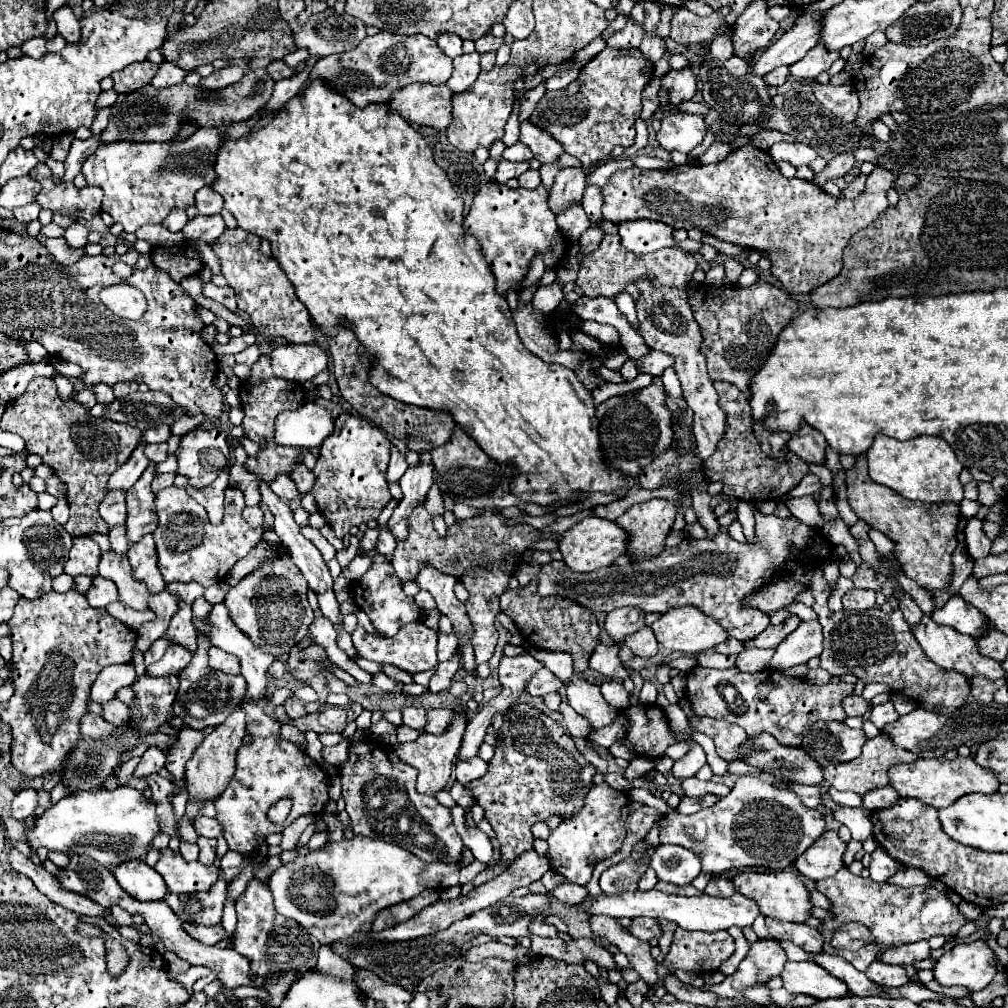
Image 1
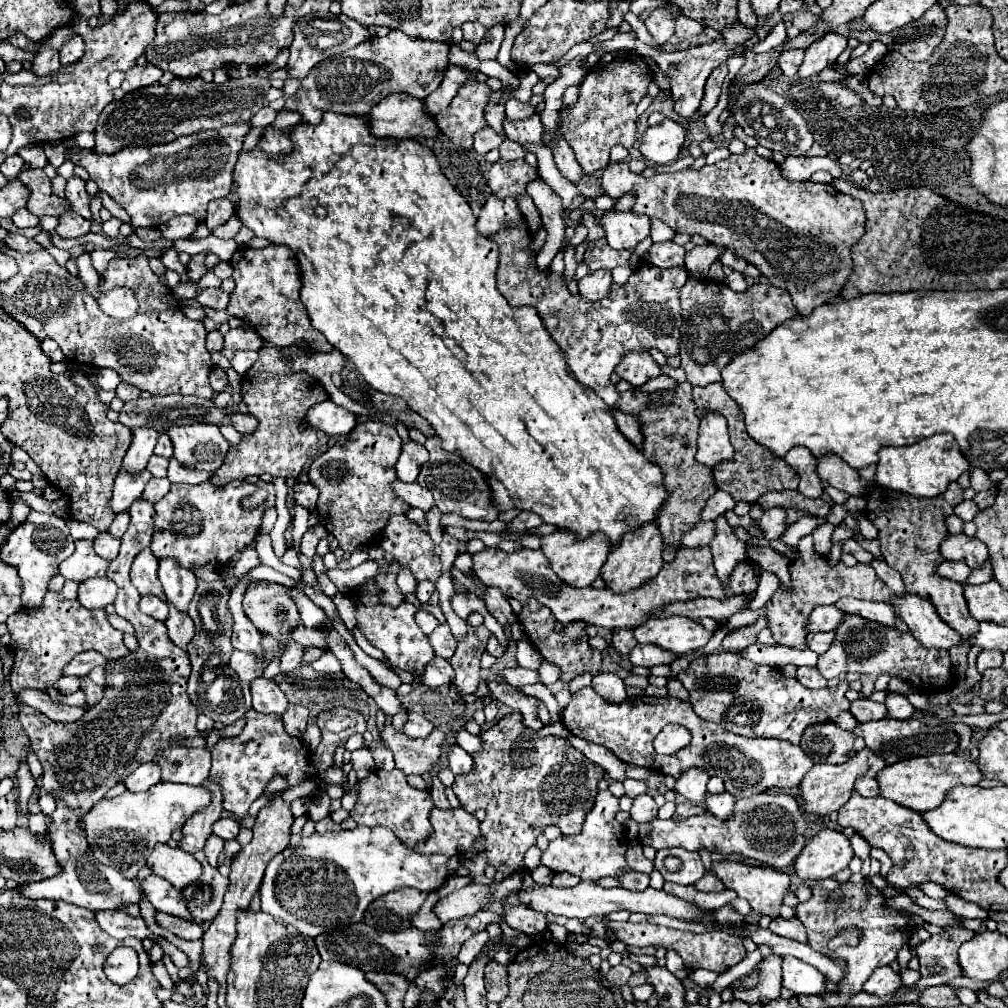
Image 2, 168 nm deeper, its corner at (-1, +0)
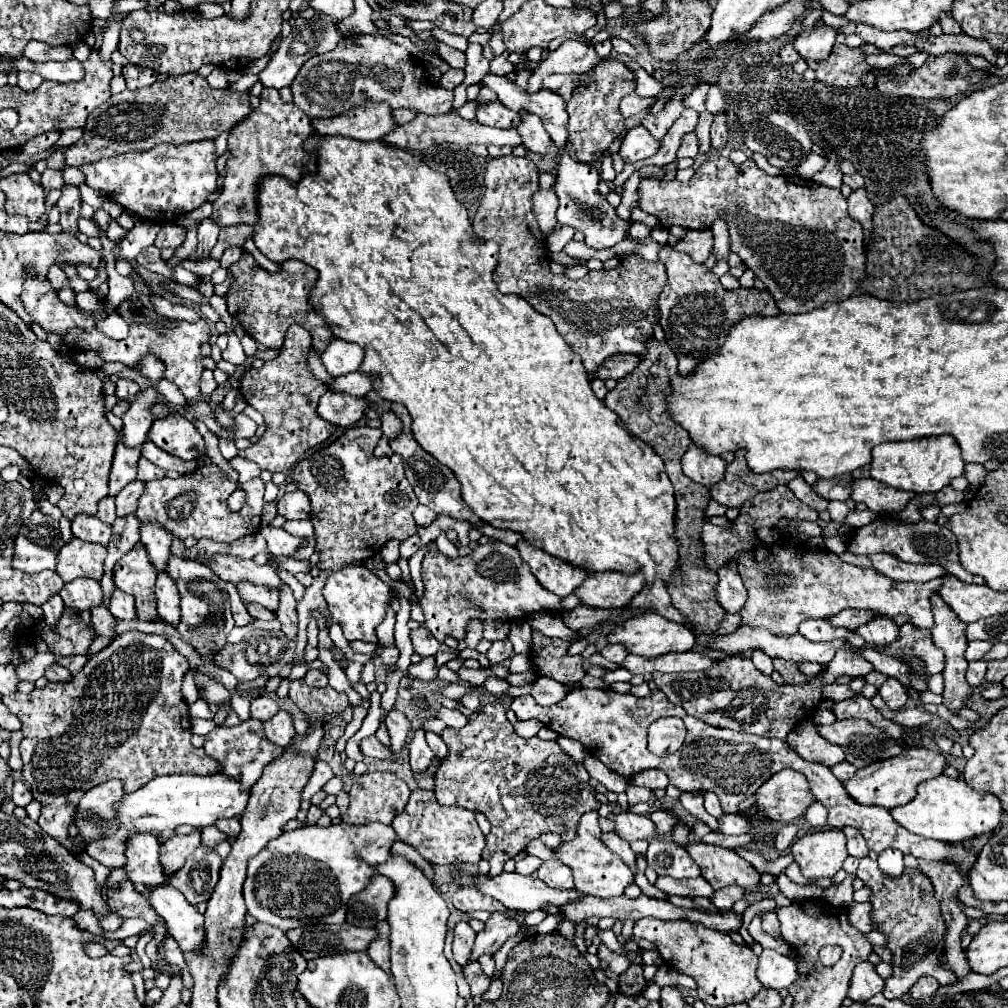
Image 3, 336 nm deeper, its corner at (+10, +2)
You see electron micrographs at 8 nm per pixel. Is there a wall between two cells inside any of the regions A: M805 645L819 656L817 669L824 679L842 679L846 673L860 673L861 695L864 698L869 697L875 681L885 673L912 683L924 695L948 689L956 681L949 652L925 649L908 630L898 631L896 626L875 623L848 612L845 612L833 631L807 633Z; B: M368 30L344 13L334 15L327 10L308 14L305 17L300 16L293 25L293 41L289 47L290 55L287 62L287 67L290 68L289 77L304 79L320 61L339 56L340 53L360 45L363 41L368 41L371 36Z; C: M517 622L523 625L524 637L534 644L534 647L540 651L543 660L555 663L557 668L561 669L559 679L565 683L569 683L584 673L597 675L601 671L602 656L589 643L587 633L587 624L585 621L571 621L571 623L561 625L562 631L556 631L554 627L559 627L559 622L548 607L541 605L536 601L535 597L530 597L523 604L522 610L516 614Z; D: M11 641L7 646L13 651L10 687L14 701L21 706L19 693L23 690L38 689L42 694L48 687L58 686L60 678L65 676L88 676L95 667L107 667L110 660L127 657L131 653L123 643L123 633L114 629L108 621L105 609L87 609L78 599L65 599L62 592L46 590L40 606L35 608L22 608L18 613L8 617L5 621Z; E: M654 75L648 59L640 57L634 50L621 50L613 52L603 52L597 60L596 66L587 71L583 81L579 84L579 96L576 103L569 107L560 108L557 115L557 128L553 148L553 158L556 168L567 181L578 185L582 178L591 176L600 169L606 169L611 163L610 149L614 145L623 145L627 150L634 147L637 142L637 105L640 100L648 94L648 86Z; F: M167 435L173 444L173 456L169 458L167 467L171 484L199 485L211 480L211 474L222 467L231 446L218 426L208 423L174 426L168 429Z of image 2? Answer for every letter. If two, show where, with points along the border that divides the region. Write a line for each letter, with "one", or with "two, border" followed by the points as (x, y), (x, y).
A: two, border (833, 631), (829, 647), (822, 654), (818, 655)
B: one
C: one
D: two, border (111, 659), (97, 650), (82, 650), (63, 668), (62, 673), (64, 676)
E: two, border (557, 132), (571, 148), (584, 175)
F: two, border (173, 455), (181, 466), (197, 471), (206, 471), (210, 474)

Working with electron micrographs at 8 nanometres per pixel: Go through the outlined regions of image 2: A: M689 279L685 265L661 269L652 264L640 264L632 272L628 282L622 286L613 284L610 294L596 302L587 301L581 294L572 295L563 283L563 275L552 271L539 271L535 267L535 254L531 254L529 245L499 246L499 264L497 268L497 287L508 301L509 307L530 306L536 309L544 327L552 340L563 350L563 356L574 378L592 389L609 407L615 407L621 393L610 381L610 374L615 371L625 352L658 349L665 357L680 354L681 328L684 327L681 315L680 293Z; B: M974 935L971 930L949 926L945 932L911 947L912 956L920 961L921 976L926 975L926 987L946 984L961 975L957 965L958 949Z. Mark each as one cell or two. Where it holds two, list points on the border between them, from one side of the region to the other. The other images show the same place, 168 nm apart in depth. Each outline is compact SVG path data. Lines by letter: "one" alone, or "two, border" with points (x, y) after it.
A: one
B: one

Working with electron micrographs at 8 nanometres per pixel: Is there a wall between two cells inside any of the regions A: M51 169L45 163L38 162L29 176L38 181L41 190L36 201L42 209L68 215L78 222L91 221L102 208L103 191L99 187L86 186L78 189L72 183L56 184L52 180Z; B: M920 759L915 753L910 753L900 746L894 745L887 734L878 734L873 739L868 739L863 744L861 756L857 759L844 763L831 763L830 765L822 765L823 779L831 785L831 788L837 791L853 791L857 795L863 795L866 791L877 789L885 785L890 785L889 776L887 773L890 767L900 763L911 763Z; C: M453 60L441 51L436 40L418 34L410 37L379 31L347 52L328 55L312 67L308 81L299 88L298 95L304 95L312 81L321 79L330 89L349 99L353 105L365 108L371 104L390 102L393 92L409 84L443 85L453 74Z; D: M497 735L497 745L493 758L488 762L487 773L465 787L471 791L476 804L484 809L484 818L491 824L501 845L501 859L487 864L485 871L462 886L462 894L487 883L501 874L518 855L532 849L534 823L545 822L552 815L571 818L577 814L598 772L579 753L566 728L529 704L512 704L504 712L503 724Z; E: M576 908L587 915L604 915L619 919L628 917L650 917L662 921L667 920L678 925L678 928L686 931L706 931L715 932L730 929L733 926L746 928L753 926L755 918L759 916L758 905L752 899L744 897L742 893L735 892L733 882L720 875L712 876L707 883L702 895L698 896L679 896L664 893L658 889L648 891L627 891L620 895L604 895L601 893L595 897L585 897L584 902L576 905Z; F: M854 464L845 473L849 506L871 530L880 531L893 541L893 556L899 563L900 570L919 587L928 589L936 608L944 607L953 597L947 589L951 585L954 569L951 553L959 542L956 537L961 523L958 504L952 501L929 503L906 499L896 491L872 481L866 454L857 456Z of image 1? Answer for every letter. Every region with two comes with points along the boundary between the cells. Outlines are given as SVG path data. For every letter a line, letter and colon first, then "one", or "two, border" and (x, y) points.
A: one
B: one
C: one
D: one
E: two, border (735, 892), (725, 897), (702, 894)
F: one

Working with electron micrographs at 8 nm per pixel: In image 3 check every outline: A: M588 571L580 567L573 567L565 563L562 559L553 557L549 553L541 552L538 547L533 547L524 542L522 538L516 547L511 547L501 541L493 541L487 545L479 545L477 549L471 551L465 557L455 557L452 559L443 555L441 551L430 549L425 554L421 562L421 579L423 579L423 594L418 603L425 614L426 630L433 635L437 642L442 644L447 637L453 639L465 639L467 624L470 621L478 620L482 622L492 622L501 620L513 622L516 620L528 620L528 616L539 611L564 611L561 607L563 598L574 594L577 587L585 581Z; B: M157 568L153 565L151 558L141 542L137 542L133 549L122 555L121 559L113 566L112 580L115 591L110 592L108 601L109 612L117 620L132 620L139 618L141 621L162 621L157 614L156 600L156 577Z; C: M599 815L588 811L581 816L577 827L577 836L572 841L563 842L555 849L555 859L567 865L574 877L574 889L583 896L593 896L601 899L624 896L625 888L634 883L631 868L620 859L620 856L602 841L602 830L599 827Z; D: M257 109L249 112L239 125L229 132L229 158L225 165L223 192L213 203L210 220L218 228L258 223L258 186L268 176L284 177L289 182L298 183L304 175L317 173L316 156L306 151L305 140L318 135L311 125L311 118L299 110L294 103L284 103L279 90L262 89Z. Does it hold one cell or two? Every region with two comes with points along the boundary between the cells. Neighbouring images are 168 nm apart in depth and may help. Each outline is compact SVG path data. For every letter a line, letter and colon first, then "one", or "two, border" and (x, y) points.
A: two, border (516, 547), (520, 558), (536, 580), (546, 590), (556, 594), (561, 599)
B: two, border (115, 588), (124, 590), (133, 598), (137, 617)
C: one
D: one

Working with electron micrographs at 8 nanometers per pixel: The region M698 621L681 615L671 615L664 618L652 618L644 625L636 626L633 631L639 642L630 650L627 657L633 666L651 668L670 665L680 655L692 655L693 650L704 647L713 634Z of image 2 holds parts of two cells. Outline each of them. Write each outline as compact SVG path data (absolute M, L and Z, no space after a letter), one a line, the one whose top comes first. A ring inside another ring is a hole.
M671 615L652 618L644 625L633 628L633 631L640 643L658 645L676 656L690 656L693 650L704 647L713 634L698 621L681 615Z
M640 643L636 644L632 650L630 650L627 656L634 666L642 666L651 668L660 665L670 665L677 659L675 653L661 649L658 645Z

